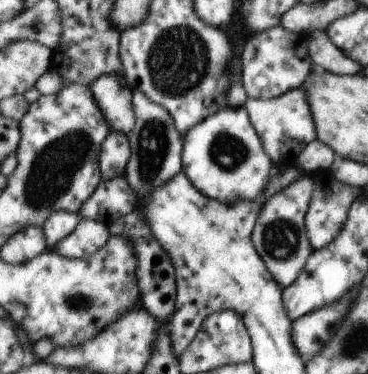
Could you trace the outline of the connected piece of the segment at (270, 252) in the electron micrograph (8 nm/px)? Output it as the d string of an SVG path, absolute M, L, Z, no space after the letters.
M304 171L297 182L291 184L289 188L283 188L275 196L271 196L263 204L263 210L252 232L252 241L257 254L281 288L287 288L297 280L307 259L314 251L306 233L304 220L313 188L315 188L315 181L314 175Z

